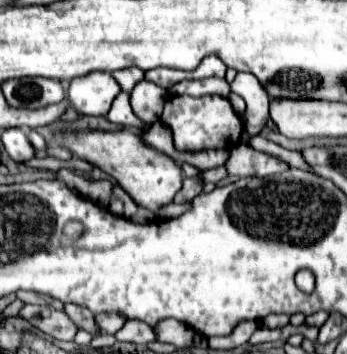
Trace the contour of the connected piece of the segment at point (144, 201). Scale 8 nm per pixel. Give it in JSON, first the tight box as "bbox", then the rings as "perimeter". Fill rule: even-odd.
{"bbox":[58,130,182,210],"perimeter":[[[130,130],[64,134],[58,136],[58,142],[78,158],[88,160],[96,168],[110,174],[116,180],[116,184],[120,184],[134,198],[136,204],[148,210],[158,210],[160,206],[170,204],[176,192],[182,188],[182,168],[164,152],[142,144],[142,140]]]}

